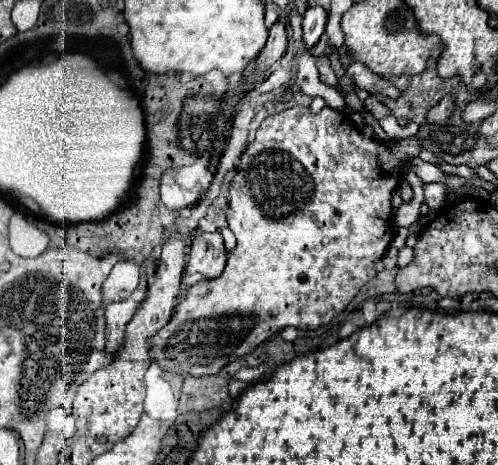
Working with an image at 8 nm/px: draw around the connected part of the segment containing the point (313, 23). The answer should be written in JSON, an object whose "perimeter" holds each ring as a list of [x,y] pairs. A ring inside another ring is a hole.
{"perimeter":[[[310,6],[306,10],[304,20],[302,20],[302,30],[304,30],[304,42],[308,48],[312,48],[320,40],[320,36],[326,30],[326,22],[328,22],[328,14],[324,8]]]}

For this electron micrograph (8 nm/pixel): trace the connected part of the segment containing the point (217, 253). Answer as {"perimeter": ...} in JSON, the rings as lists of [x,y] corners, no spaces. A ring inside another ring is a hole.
{"perimeter":[[[200,232],[192,238],[188,260],[186,260],[186,274],[202,274],[206,280],[218,278],[226,264],[226,248],[224,240],[218,232]]]}

